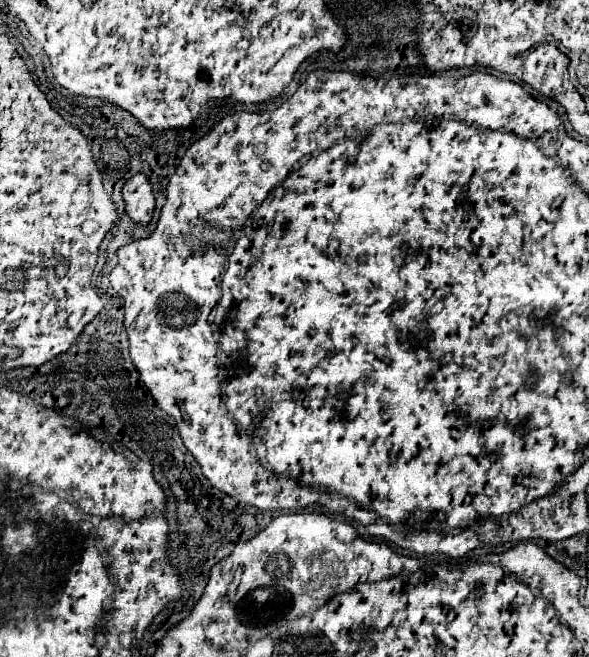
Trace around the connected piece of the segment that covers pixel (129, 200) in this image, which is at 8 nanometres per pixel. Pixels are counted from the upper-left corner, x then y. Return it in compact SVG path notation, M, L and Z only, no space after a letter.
M135 174L123 186L123 200L125 200L125 212L135 224L147 226L151 222L155 196L153 196L151 182L145 174Z

